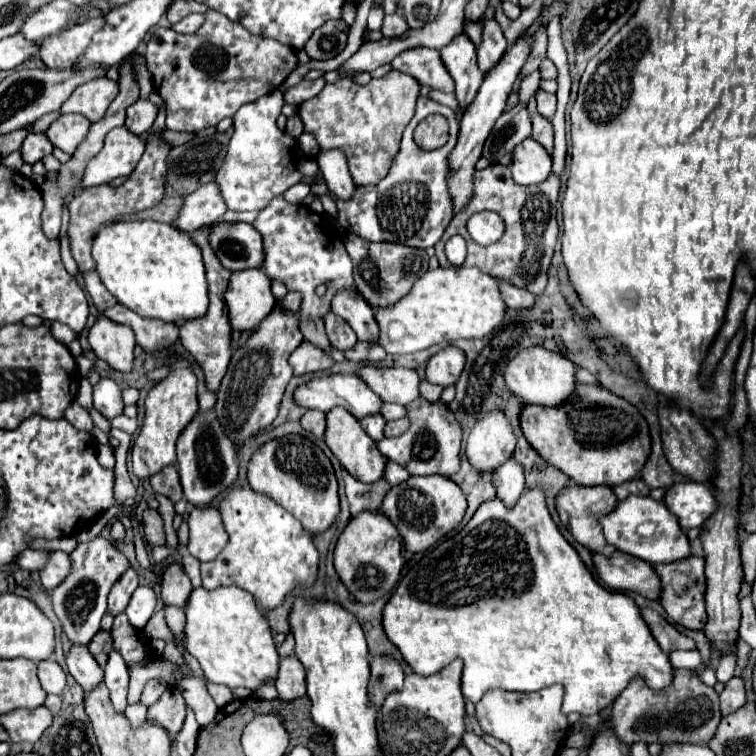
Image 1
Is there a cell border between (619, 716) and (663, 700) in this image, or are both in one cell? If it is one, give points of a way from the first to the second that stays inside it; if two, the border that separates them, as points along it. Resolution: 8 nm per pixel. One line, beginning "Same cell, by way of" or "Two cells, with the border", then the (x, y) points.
Same cell, by way of (618, 718)

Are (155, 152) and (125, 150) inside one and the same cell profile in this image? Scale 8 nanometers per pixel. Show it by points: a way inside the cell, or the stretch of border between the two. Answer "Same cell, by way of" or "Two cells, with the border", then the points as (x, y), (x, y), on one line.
Two cells, with the border (128, 177), (128, 175), (132, 174), (132, 171), (134, 171), (136, 165), (138, 165), (140, 159), (142, 158), (142, 155), (144, 154), (144, 137)

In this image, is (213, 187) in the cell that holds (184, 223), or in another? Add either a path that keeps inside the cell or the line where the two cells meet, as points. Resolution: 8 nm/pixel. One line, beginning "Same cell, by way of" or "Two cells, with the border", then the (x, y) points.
Same cell, by way of (191, 210)

